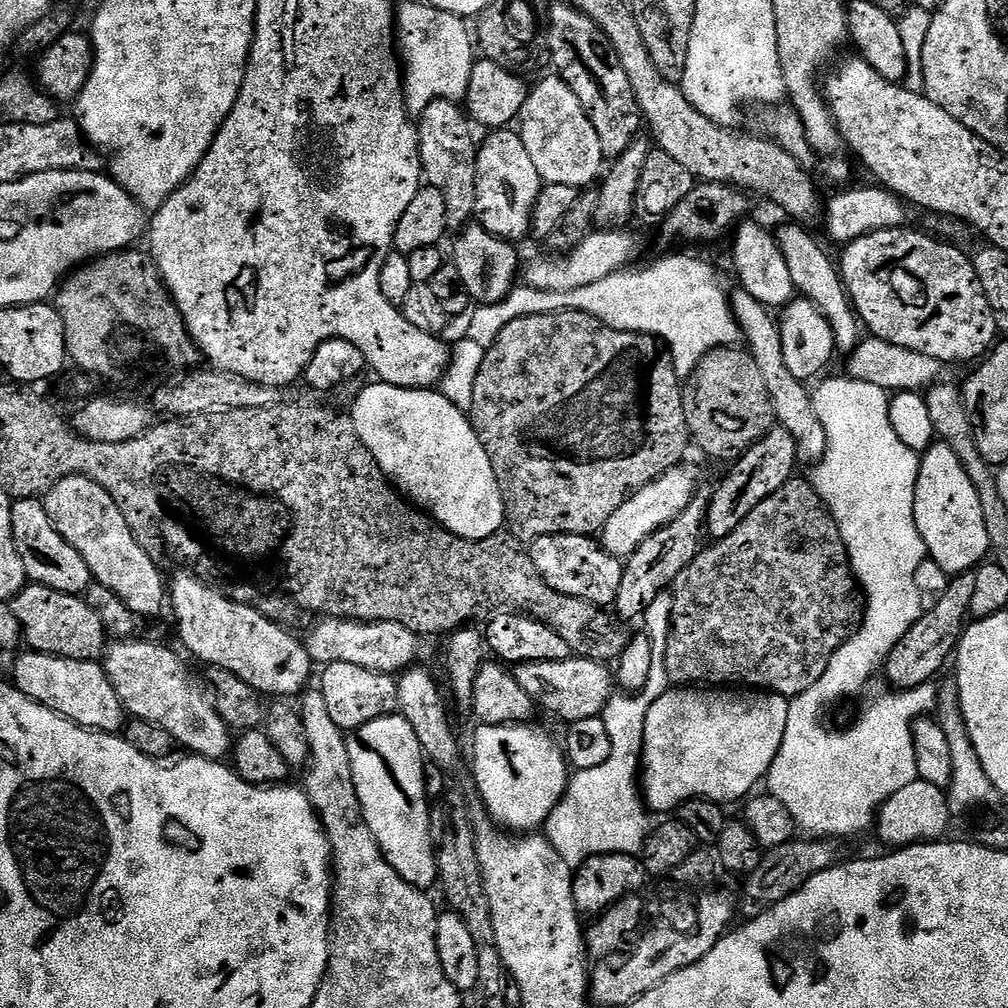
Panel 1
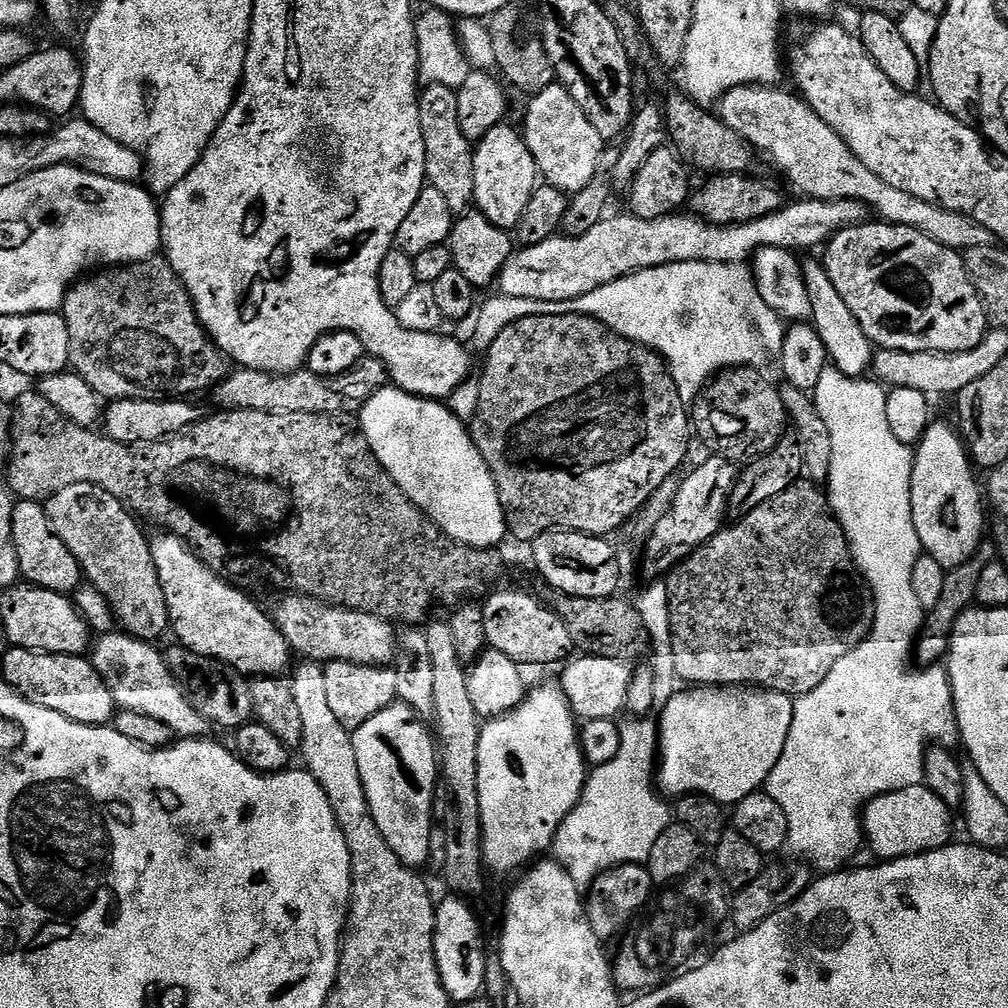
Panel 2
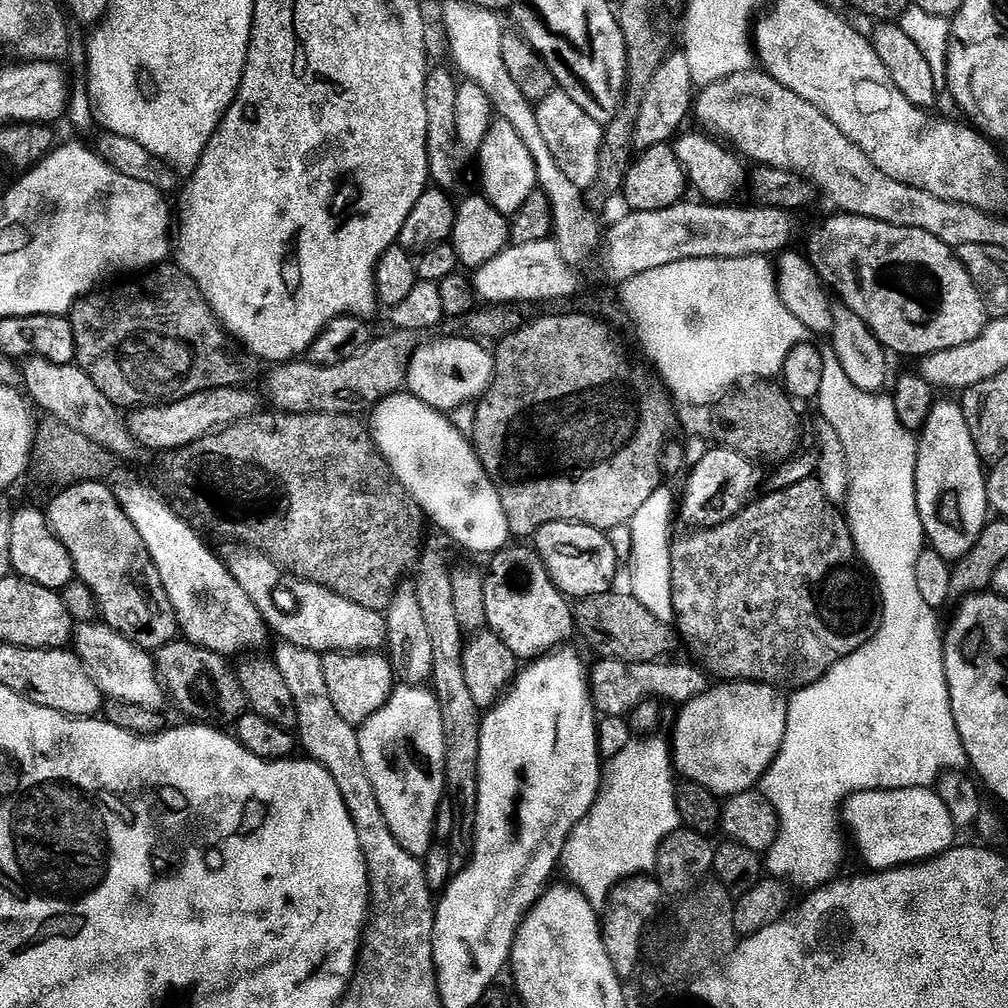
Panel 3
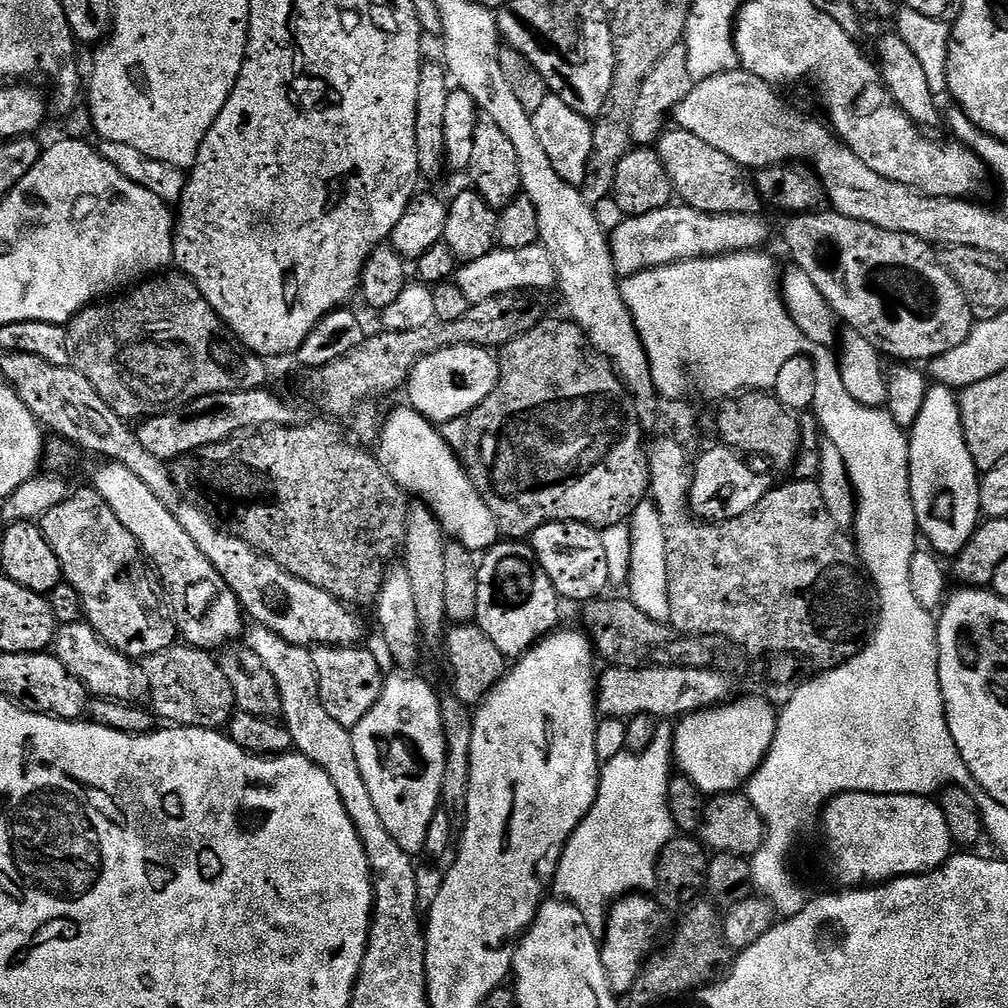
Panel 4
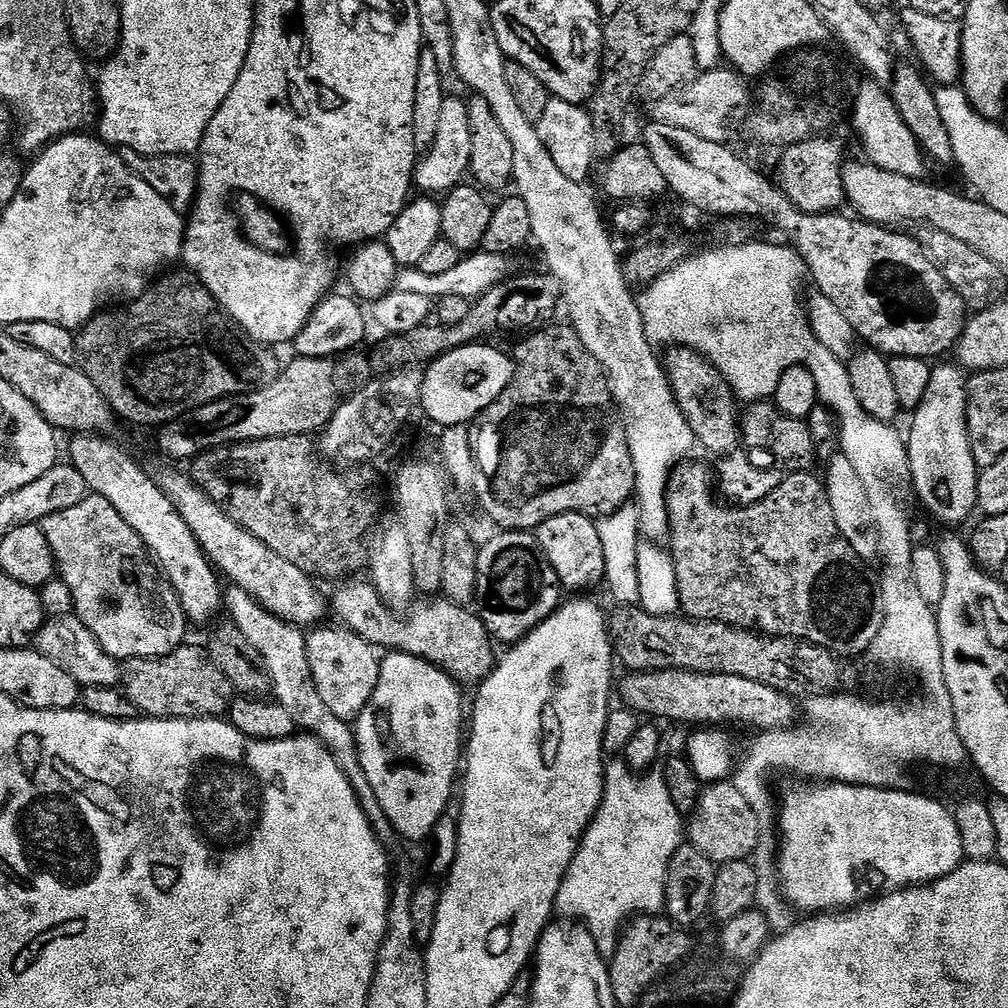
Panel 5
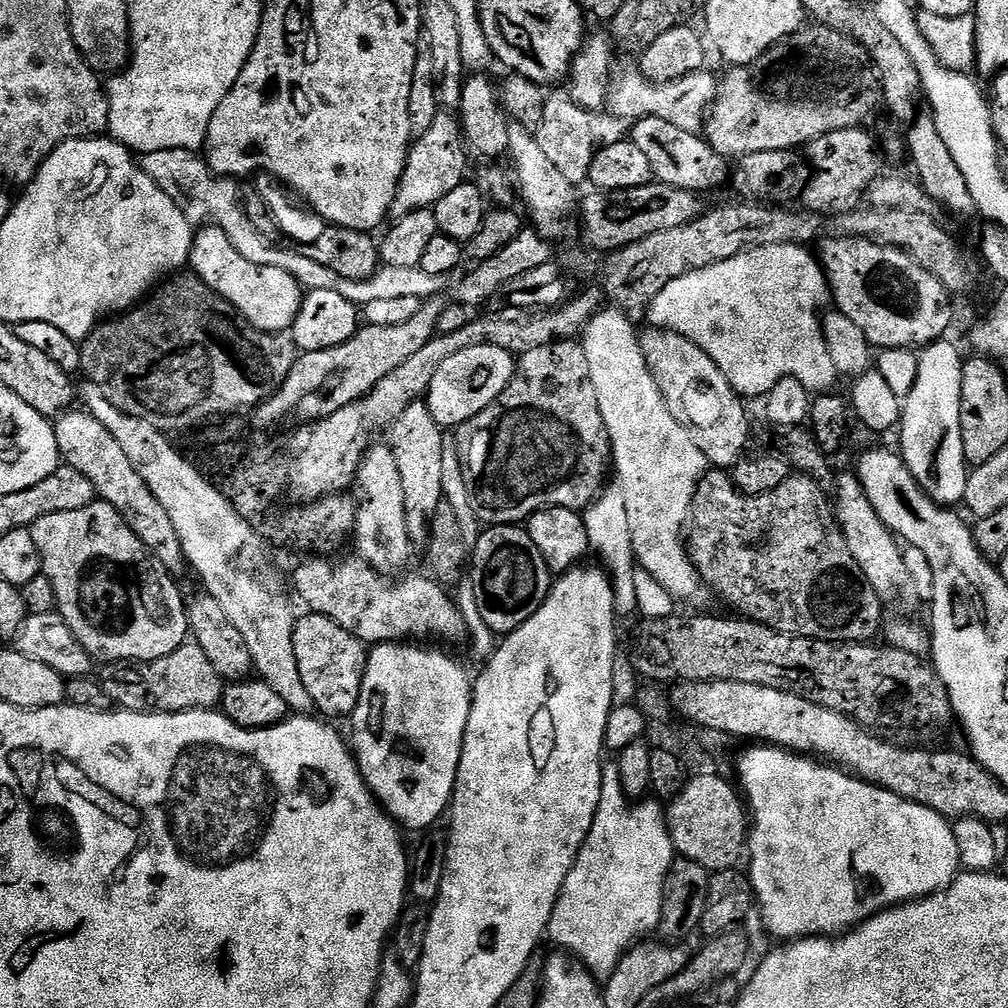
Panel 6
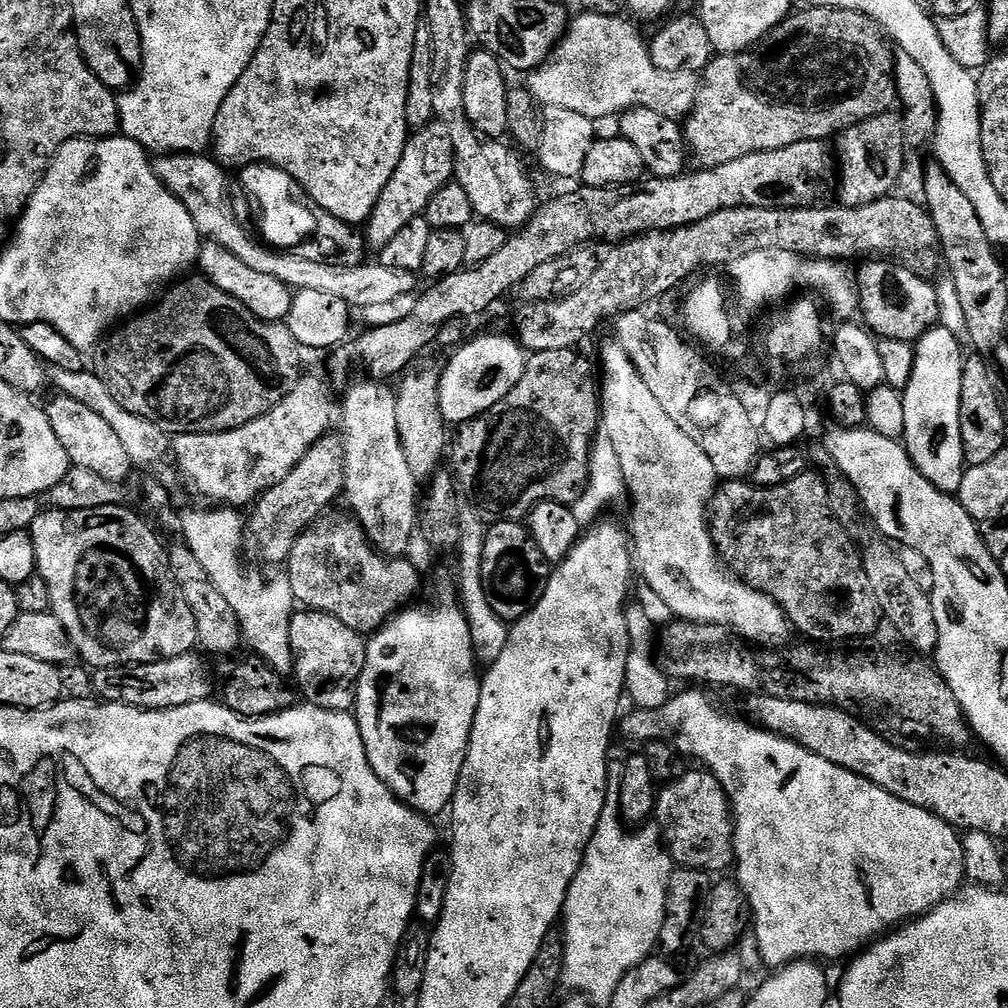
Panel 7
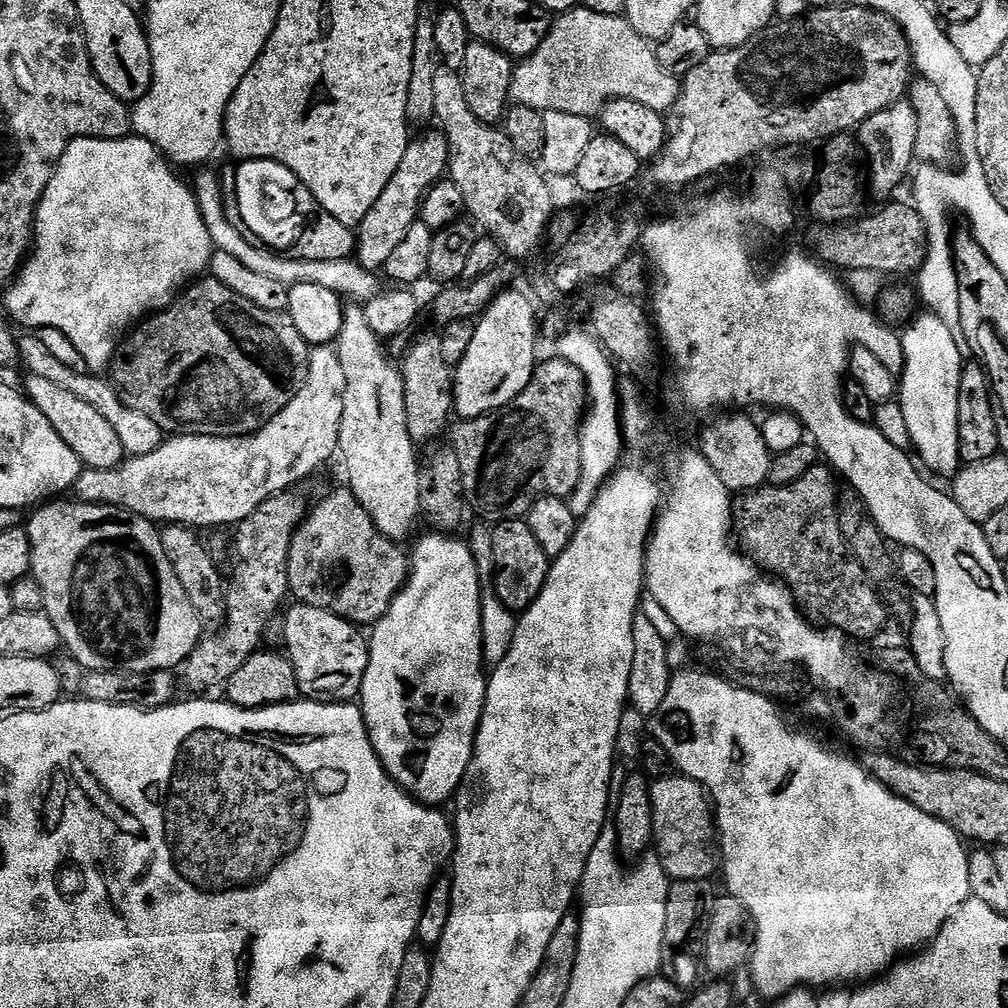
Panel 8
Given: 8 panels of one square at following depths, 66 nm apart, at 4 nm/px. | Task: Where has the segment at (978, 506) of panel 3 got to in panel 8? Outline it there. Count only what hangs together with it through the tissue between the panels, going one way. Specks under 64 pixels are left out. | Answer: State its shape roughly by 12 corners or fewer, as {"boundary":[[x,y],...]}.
{"boundary":[[946,322],[902,332],[898,403],[919,463],[962,467],[958,386],[965,361]]}

